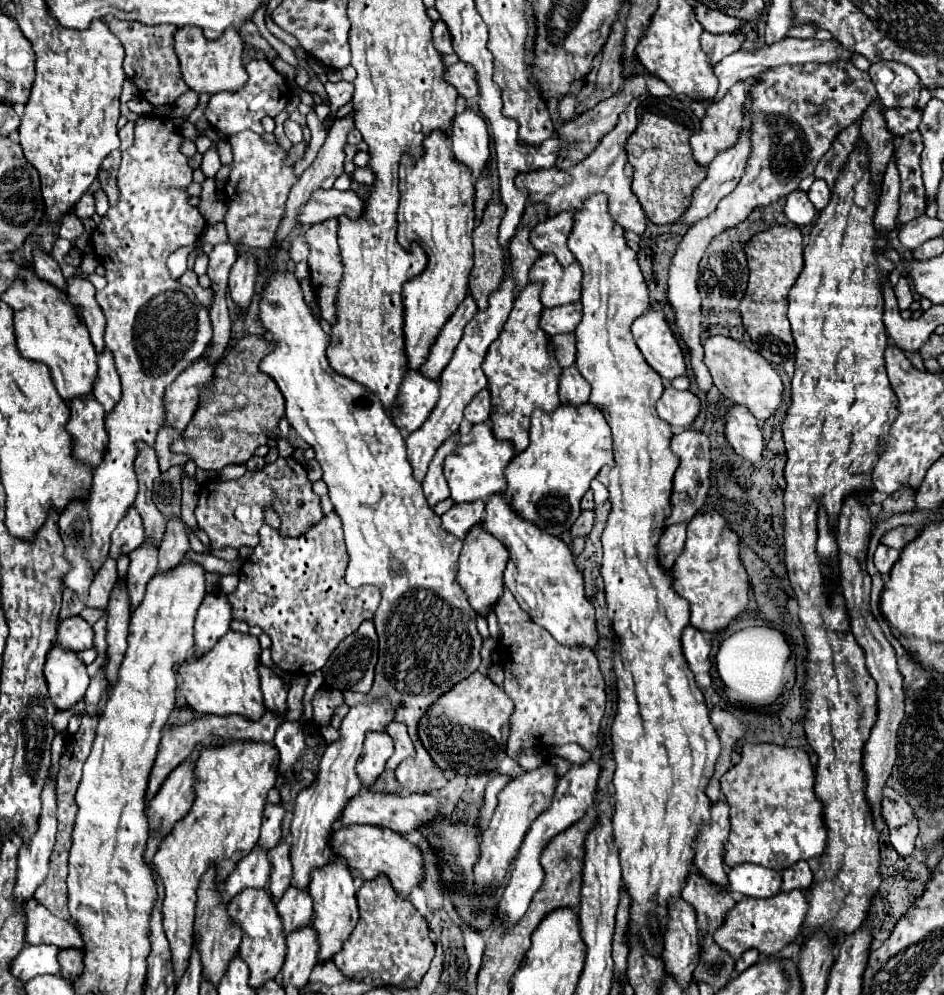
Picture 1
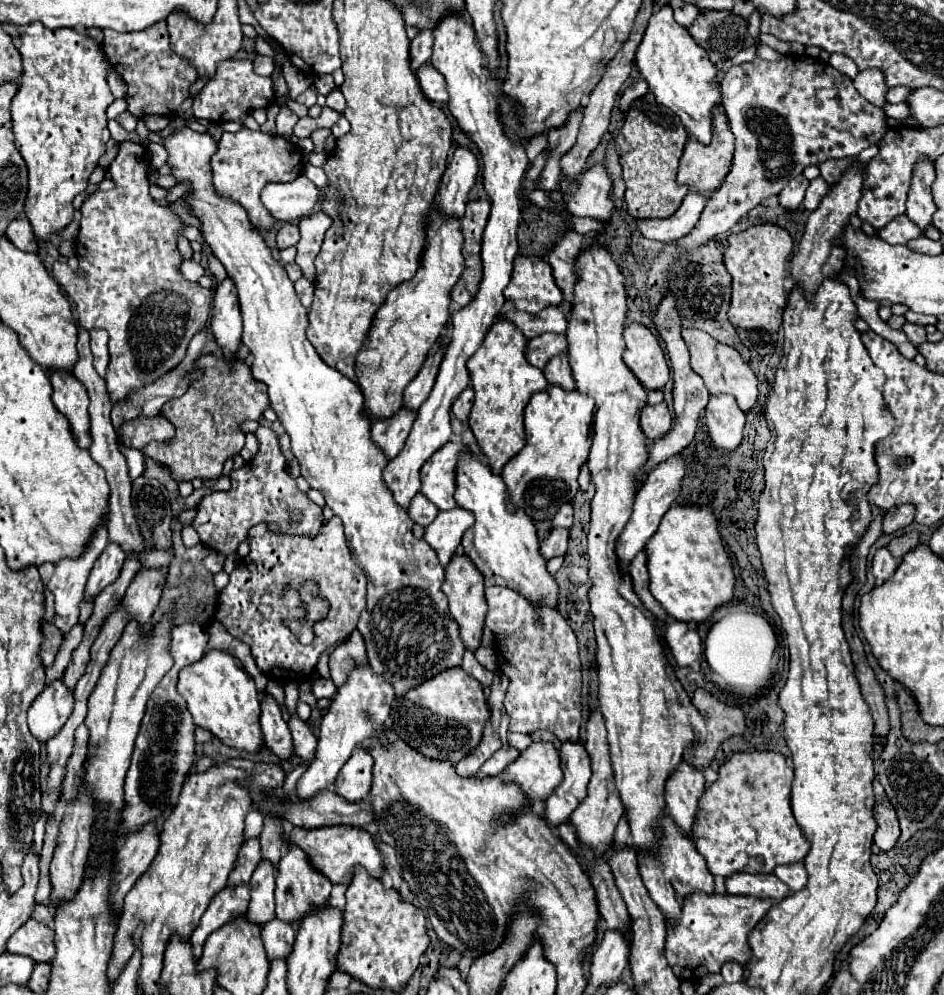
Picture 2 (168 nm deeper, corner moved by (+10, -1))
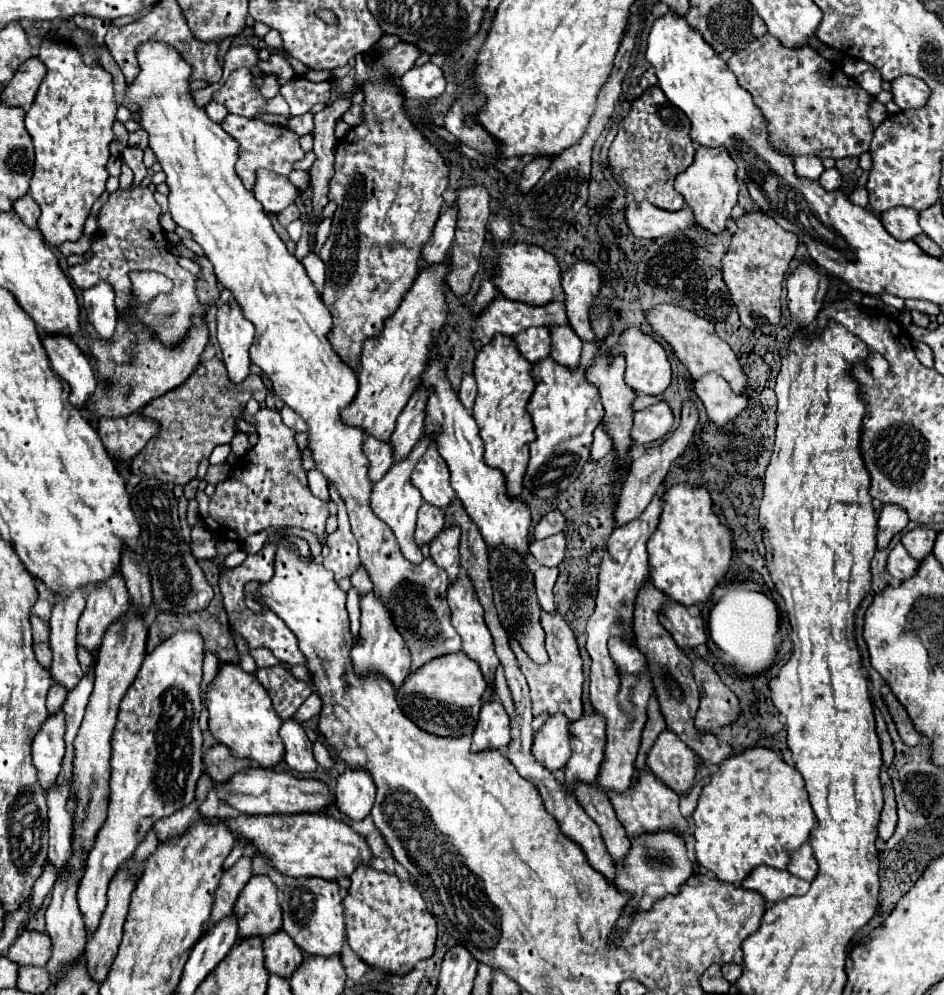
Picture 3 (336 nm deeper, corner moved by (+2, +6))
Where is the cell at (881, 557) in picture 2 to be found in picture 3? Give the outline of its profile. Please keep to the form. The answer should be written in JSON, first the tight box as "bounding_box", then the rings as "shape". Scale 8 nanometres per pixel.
{"bounding_box":[887,544,919,580],"shape":[[[897,544],[887,558],[887,572],[897,578],[897,580],[905,580],[911,578],[911,574],[915,574],[915,570],[919,568],[919,562],[913,560],[907,550],[903,548],[903,544]]]}

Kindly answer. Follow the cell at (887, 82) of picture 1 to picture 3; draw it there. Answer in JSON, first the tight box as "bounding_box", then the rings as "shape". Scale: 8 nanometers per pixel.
{"bounding_box":[857,70,883,96],"shape":[[[869,70],[869,72],[863,72],[857,82],[861,84],[863,90],[867,90],[871,96],[877,96],[883,88],[881,88],[881,74],[877,70]]]}

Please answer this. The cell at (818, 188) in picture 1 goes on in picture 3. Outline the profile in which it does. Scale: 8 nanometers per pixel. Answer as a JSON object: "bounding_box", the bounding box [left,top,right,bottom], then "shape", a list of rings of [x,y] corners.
{"bounding_box":[819,168,841,192],"shape":[[[831,168],[831,170],[825,170],[819,178],[819,184],[823,186],[823,190],[827,192],[833,192],[841,186],[841,174],[837,172],[837,168]]]}

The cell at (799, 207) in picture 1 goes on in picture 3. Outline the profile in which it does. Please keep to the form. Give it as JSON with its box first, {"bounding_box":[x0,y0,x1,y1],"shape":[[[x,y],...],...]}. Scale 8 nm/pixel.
{"bounding_box":[795,156,825,180],"shape":[[[803,156],[795,160],[795,172],[801,180],[819,180],[823,170],[825,168],[817,156]]]}

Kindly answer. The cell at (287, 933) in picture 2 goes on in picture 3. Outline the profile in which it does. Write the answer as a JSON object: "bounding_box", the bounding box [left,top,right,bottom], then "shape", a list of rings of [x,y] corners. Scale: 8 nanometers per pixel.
{"bounding_box":[265,930,301,978],"shape":[[[277,930],[277,934],[271,934],[265,938],[265,966],[269,972],[289,978],[293,970],[301,964],[301,948],[295,946],[295,942],[285,934],[285,930]]]}

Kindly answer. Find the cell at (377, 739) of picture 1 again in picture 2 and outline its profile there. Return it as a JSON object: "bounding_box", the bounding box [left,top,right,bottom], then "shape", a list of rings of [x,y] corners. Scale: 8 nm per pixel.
{"bounding_box":[335,747,373,803],"shape":[[[357,747],[357,751],[341,767],[335,779],[335,793],[351,803],[369,799],[371,777],[373,777],[371,769],[373,769],[373,757],[365,747]]]}

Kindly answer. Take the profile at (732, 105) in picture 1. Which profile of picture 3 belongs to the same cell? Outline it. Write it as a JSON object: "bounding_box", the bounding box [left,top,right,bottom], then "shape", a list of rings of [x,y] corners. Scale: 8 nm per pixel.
{"bounding_box":[675,146,737,234],"shape":[[[699,146],[695,152],[693,164],[675,180],[675,188],[683,194],[687,206],[693,208],[695,212],[695,222],[713,234],[725,230],[727,220],[731,218],[731,210],[737,204],[737,168],[735,166],[737,164],[733,162],[733,158],[729,158],[727,150]]]}

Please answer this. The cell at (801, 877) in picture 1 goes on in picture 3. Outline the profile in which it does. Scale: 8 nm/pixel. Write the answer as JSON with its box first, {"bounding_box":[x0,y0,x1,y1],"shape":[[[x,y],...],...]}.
{"bounding_box":[789,844,817,882],"shape":[[[803,844],[799,850],[793,852],[793,860],[789,864],[789,872],[807,880],[807,882],[813,882],[813,878],[817,876],[817,860],[813,856],[813,850],[809,844]]]}

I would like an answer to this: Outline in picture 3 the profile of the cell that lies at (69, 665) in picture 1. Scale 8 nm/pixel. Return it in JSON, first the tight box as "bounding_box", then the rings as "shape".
{"bounding_box":[33,710,65,790],"shape":[[[57,710],[49,714],[41,724],[41,730],[33,738],[33,764],[39,772],[39,782],[43,790],[53,786],[61,762],[65,756],[65,712]]]}

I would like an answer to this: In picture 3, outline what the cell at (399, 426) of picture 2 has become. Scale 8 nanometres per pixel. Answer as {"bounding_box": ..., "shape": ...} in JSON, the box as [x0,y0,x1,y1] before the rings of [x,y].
{"bounding_box":[365,436,393,482],"shape":[[[367,436],[365,438],[365,454],[371,462],[369,478],[373,482],[379,482],[393,464],[393,446],[391,446],[391,442],[381,442],[373,436]]]}

